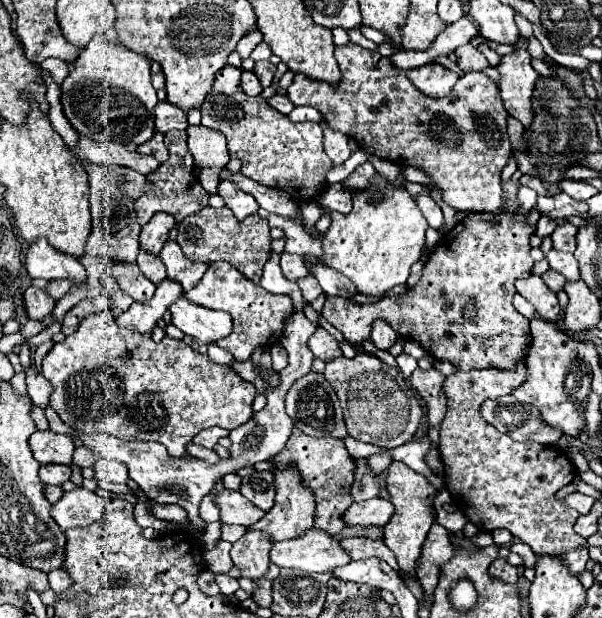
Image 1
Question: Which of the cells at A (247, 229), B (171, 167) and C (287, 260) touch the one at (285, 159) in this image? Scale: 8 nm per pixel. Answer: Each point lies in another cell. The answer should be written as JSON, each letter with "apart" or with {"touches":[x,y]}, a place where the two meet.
{"A":"apart","B":"apart","C":"apart"}

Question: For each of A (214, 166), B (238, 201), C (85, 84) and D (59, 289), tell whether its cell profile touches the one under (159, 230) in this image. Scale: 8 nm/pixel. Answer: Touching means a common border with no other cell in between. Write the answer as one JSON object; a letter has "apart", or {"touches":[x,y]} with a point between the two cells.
{"A":"apart","B":"apart","C":"apart","D":"apart"}

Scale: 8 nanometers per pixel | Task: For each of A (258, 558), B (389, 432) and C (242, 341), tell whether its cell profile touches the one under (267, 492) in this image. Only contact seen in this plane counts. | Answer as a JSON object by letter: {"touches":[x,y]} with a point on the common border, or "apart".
{"A":"apart","B":"apart","C":"apart"}

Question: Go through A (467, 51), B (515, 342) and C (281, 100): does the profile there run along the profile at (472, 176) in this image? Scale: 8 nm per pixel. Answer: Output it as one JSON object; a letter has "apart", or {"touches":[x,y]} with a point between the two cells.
{"A":{"touches":[473,70]},"B":{"touches":[485,211]},"C":{"touches":[289,100]}}

